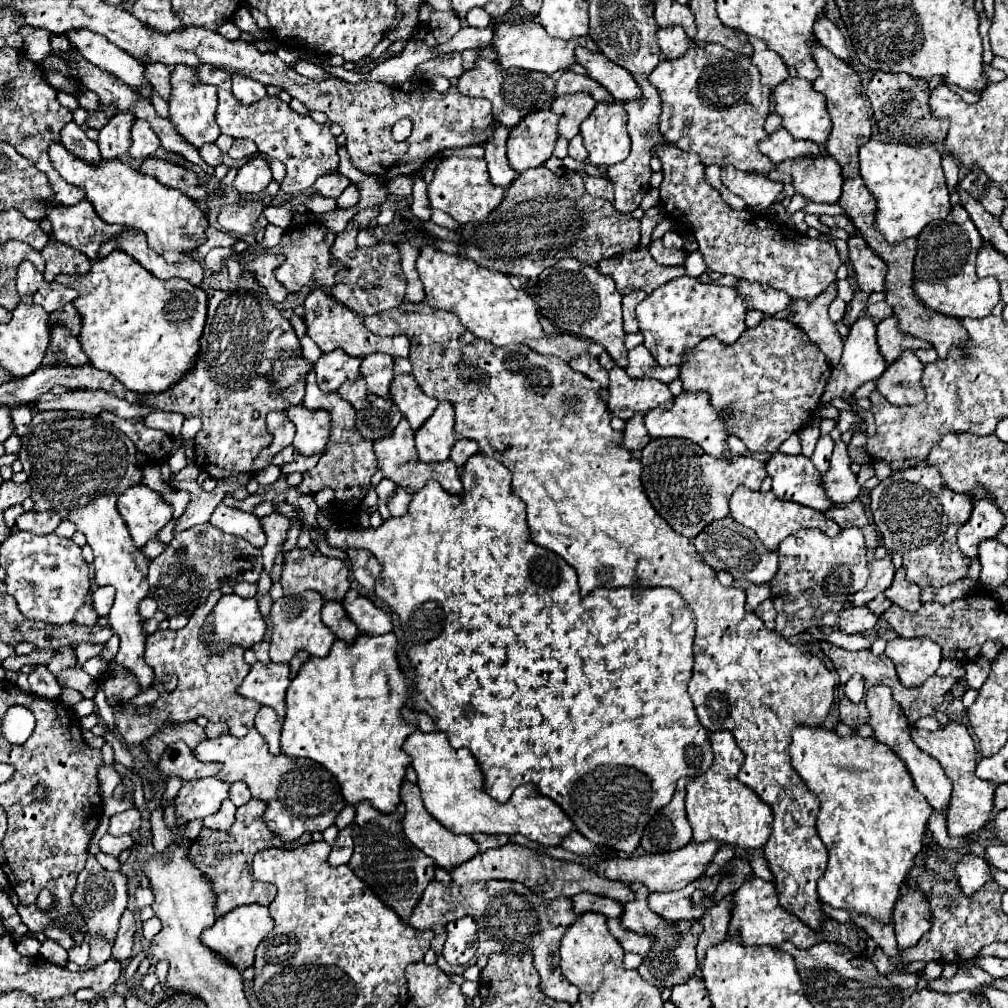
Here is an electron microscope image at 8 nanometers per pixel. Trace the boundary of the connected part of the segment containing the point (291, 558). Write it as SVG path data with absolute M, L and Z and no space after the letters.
M294 547L286 553L286 563L284 563L284 573L282 573L280 585L284 589L284 595L312 589L312 591L318 591L324 601L342 601L346 591L350 589L348 567L344 563L328 563L326 557L318 553L318 549Z

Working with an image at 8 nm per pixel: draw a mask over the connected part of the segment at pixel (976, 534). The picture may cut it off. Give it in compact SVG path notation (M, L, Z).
M990 499L974 501L970 519L958 531L958 547L970 559L978 559L978 545L986 539L996 539L1004 525L1002 511Z

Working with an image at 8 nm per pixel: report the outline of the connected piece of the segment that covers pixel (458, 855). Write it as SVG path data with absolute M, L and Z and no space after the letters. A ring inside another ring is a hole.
M404 783L402 785L402 803L406 805L406 817L402 821L404 833L406 837L420 849L424 851L428 857L432 857L436 861L438 867L450 871L462 863L466 863L466 859L472 859L474 855L478 855L478 845L470 835L454 835L452 831L448 831L444 825L440 825L424 807L422 797L420 797L420 789L418 785L412 783Z

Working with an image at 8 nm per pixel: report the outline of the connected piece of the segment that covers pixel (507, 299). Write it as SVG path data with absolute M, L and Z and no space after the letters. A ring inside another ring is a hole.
M432 245L420 249L416 269L426 289L426 301L432 309L444 309L454 313L462 325L478 339L490 341L496 347L522 343L528 337L542 337L542 325L538 323L538 311L534 301L524 293L516 291L508 277L476 265L474 261L458 255L448 255Z

